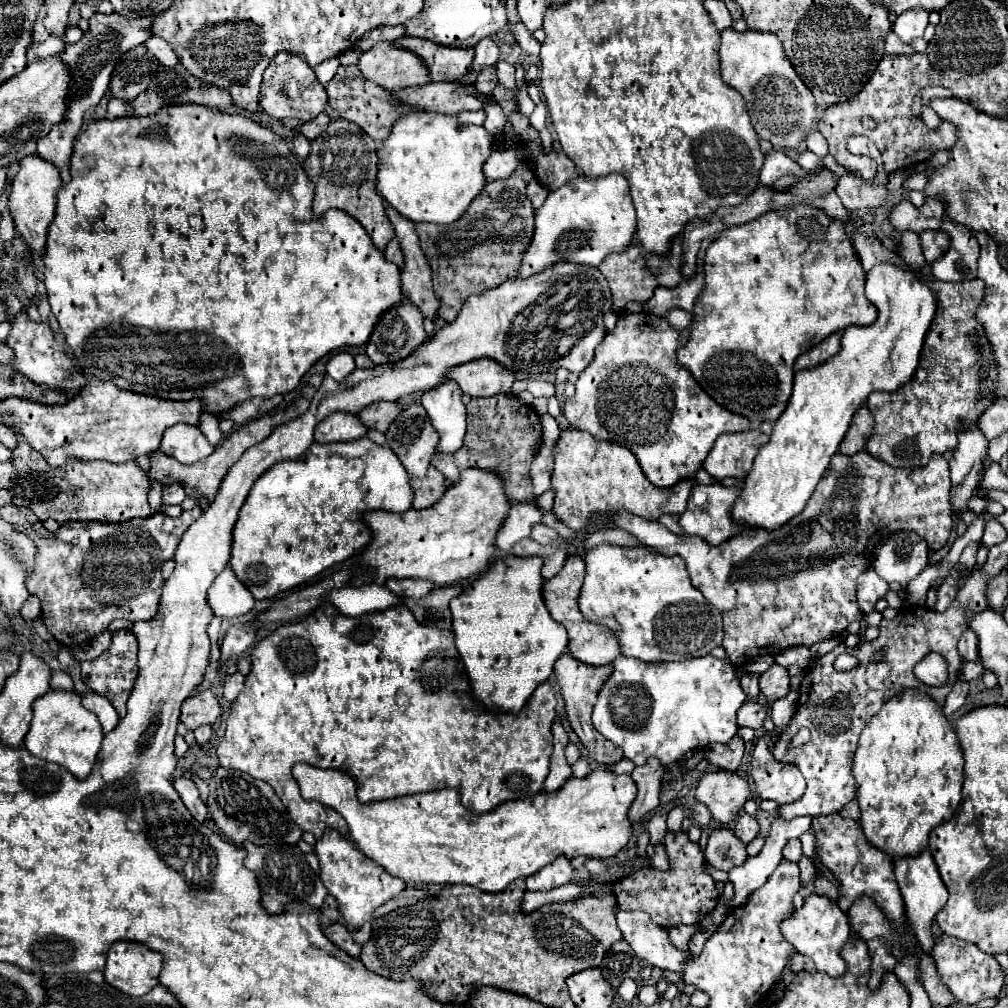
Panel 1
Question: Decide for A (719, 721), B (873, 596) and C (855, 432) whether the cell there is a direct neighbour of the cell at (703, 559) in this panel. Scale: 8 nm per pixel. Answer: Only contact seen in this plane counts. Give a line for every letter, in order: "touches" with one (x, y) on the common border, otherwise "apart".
A: touches (733, 664)
B: touches (856, 593)
C: touches (850, 455)

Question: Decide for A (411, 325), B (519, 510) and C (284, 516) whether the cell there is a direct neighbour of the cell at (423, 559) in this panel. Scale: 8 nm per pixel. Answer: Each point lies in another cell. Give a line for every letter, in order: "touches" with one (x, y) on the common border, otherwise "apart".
A: apart
B: touches (500, 527)
C: touches (377, 510)

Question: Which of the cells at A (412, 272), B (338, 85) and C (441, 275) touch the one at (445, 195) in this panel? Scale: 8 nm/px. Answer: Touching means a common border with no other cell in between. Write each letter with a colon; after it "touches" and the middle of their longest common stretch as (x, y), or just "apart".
A: touches (400, 214)
B: touches (393, 123)
C: touches (461, 214)

